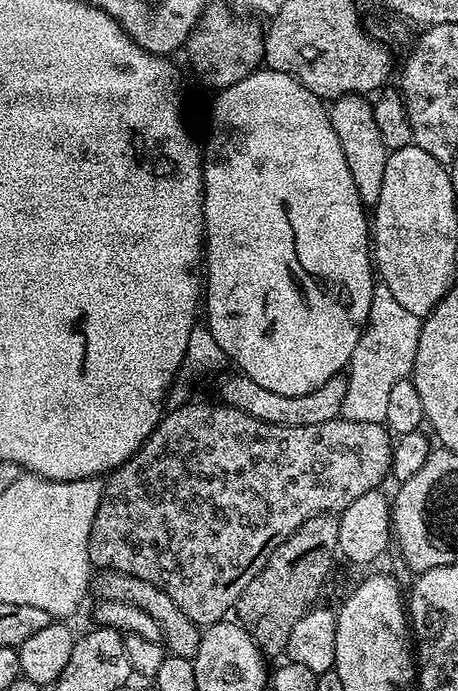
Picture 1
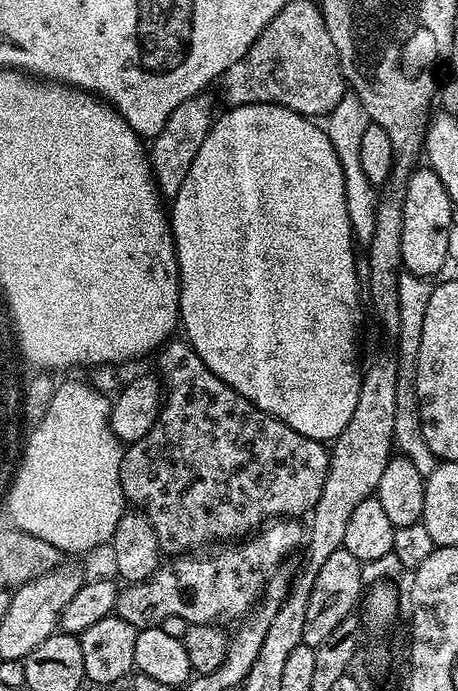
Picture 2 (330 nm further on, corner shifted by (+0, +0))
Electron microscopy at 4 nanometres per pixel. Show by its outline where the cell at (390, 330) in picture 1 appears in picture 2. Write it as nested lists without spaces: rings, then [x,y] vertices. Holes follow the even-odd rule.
[[[345,94],[342,102],[338,102],[338,106],[334,106],[334,110],[329,112],[326,117],[326,131],[334,146],[334,154],[338,154],[338,162],[342,166],[342,174],[344,175],[346,214],[352,223],[355,239],[364,246],[367,246],[374,234],[374,218],[376,217],[376,201],[378,199],[377,185],[372,184],[370,178],[366,178],[366,173],[362,170],[362,134],[366,131],[369,122],[368,107],[355,94]]]

